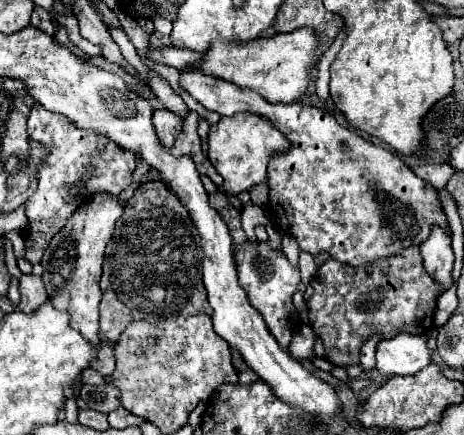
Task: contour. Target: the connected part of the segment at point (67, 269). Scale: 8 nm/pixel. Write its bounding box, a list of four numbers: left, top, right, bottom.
[41,196,123,346]

